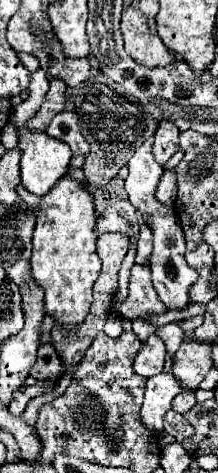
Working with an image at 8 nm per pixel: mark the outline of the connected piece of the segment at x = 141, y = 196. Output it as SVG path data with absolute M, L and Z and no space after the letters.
M148 138L138 150L136 154L130 158L128 162L128 178L126 178L126 192L128 198L132 202L132 206L142 214L146 226L152 230L152 256L150 256L150 270L152 270L152 282L154 282L154 290L158 294L158 298L164 302L166 312L168 310L184 310L190 302L190 286L198 280L194 268L190 268L186 264L184 258L184 234L182 234L182 226L180 220L176 216L176 212L166 206L160 204L156 200L156 188L160 182L160 176L164 174L164 168L160 164L156 164L156 160L152 160L152 138Z

